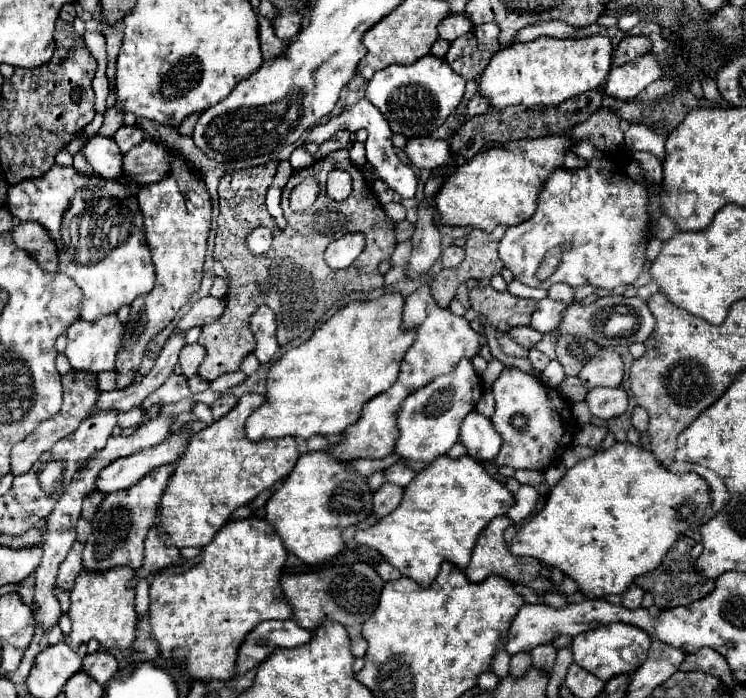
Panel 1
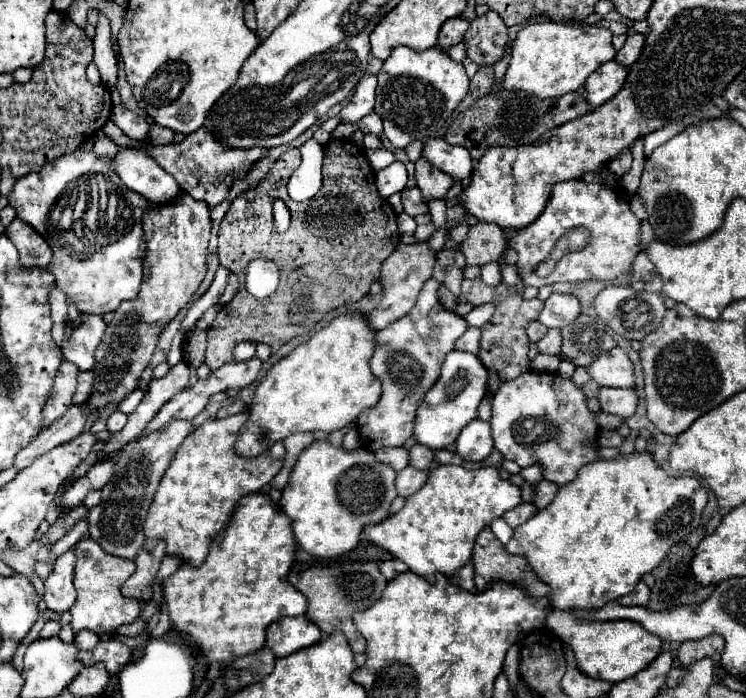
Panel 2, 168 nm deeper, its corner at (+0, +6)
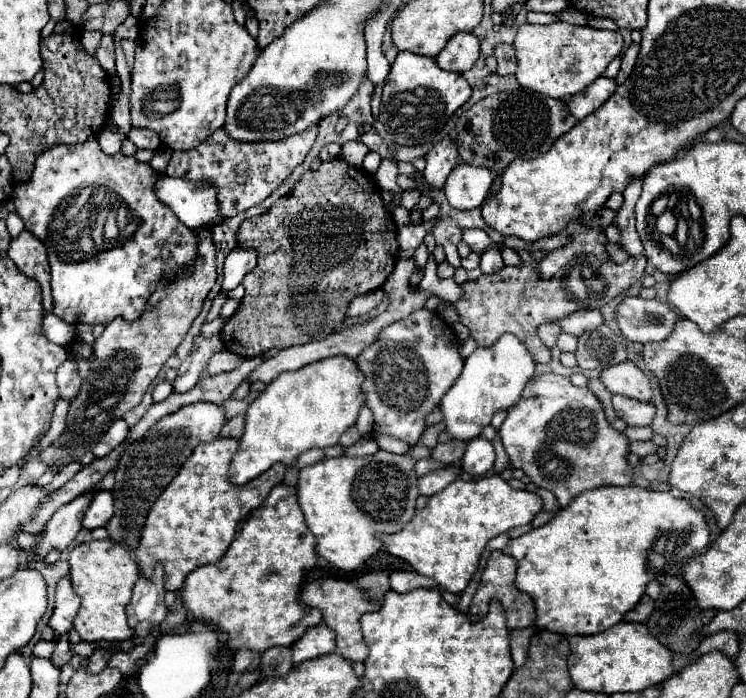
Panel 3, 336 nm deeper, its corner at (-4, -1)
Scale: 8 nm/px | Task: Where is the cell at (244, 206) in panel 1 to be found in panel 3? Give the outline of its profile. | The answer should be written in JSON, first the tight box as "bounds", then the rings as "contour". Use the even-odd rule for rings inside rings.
{"bounds":[221,159,397,357],"contour":[[[331,159],[331,161],[325,161],[321,163],[319,171],[307,171],[301,181],[295,185],[295,191],[285,197],[285,199],[279,199],[267,213],[259,215],[259,217],[253,217],[253,219],[247,219],[239,233],[239,245],[241,247],[253,247],[257,249],[257,255],[259,255],[259,263],[257,267],[245,275],[243,279],[243,287],[245,287],[245,297],[241,299],[241,305],[239,305],[239,311],[225,323],[221,335],[223,335],[223,343],[229,351],[241,355],[241,357],[257,357],[269,349],[285,349],[285,347],[293,347],[293,345],[303,345],[307,341],[315,341],[315,339],[323,339],[327,335],[331,335],[335,331],[335,327],[339,327],[345,319],[345,311],[347,311],[347,305],[353,297],[357,295],[363,295],[363,293],[371,293],[375,289],[379,289],[385,279],[391,275],[393,267],[395,267],[395,261],[397,261],[397,225],[391,217],[391,213],[387,213],[383,209],[383,199],[381,199],[381,191],[379,187],[375,185],[373,177],[357,167],[351,167],[347,165],[343,159]],[[369,207],[369,237],[367,237],[367,217],[365,217],[365,211]]]}

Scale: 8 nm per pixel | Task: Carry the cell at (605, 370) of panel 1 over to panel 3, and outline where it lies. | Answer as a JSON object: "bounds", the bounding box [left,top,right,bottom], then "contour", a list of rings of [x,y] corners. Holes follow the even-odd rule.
{"bounds":[601,361,653,401],"contour":[[[631,361],[603,369],[601,381],[609,387],[611,393],[633,397],[637,401],[651,401],[653,399],[653,391],[651,391],[647,375]]]}

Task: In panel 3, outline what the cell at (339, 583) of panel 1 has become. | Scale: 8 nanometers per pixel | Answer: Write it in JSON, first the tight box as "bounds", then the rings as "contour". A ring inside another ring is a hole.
{"bounds":[301,571,391,661],"contour":[[[371,571],[371,573],[363,573],[355,581],[343,581],[343,579],[329,577],[323,581],[309,583],[301,591],[301,599],[307,605],[319,609],[323,613],[323,623],[337,633],[339,655],[343,655],[347,661],[365,661],[367,659],[367,645],[365,645],[363,635],[361,635],[359,619],[363,613],[371,613],[371,611],[377,611],[381,607],[387,589],[391,589],[389,575],[383,571],[379,571],[379,573]]]}

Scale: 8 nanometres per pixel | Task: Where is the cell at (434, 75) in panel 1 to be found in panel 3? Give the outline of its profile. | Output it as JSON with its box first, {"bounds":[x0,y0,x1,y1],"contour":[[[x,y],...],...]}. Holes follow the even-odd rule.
{"bounds":[381,51,471,145],"contour":[[[399,51],[387,83],[383,87],[381,101],[381,123],[385,125],[393,143],[399,145],[421,145],[437,137],[449,117],[471,97],[471,87],[463,75],[445,73],[437,67],[433,57],[415,55],[411,51]]]}

